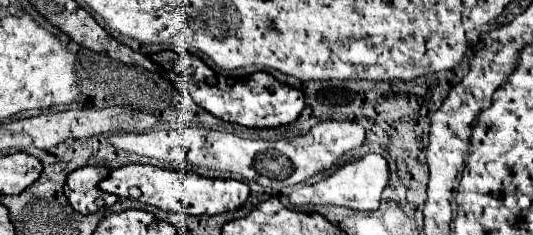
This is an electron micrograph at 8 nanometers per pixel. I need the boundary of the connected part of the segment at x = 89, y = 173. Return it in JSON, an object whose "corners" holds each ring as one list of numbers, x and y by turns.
{"corners":[[81,167,67,177,67,183,63,189,75,211,79,213,99,211,99,205,95,203,97,199,103,199,105,207,111,207,113,203,117,203,119,197,111,193,103,193,97,187,109,173,111,173,109,167]]}

